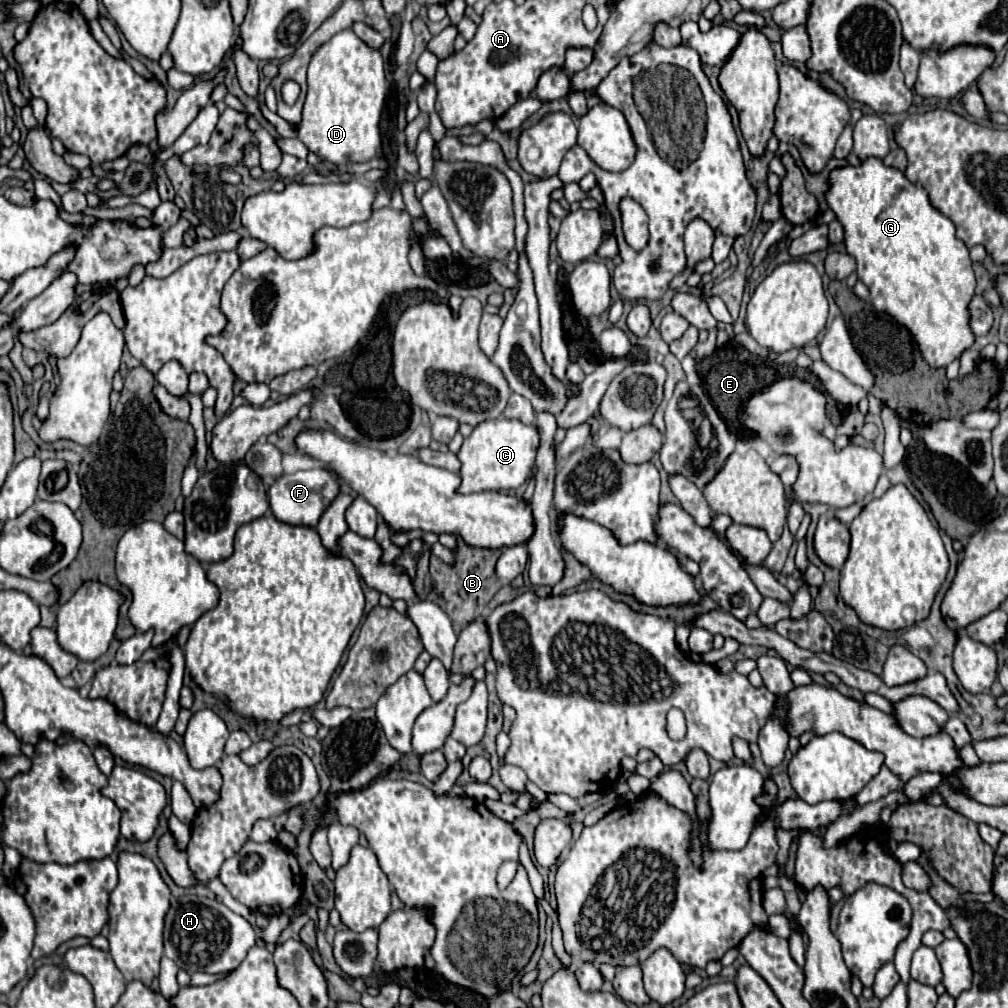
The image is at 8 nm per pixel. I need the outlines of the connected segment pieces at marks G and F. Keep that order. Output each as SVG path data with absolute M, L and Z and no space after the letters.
M866 158L858 166L834 168L828 176L826 204L844 228L846 252L856 258L858 278L870 288L870 300L878 312L888 312L904 324L916 338L922 358L932 366L948 366L972 342L974 334L968 326L968 302L974 296L976 280L968 248L954 236L954 224L942 216L932 204L924 188L906 180L904 172L886 166L880 158Z
M301 453L283 454L282 465L286 474L282 474L278 482L272 488L268 488L268 502L274 516L286 524L314 528L322 518L322 512L326 512L326 504L330 504L330 500L334 500L334 496L340 494L342 480L338 480L338 476L334 476L334 472L330 472L330 468L325 467L320 461Z

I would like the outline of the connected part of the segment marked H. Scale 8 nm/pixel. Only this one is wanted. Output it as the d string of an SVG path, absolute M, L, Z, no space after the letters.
M184 894L172 900L164 924L164 956L174 960L188 974L230 972L246 958L248 950L254 946L254 926L220 900L196 894Z

